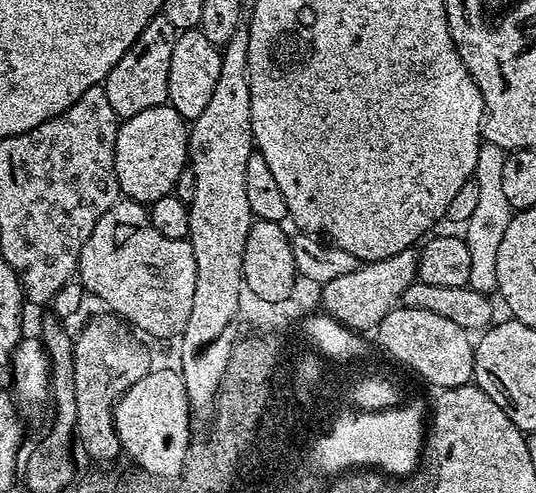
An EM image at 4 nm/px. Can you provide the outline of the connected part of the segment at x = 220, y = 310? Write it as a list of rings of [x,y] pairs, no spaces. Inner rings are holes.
[[[243,21],[235,28],[231,41],[220,48],[221,64],[211,102],[203,108],[197,119],[189,127],[188,166],[195,173],[195,197],[189,205],[189,244],[195,253],[195,298],[191,300],[191,314],[187,325],[179,336],[181,342],[181,364],[179,370],[183,385],[187,385],[187,401],[190,412],[208,420],[214,413],[221,383],[231,361],[232,349],[239,339],[239,291],[243,286],[243,249],[247,245],[247,233],[255,222],[251,205],[247,205],[247,157],[255,154],[253,130],[251,129],[251,89],[247,69],[247,45],[249,44],[249,24]]]

